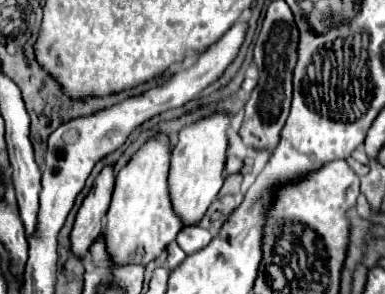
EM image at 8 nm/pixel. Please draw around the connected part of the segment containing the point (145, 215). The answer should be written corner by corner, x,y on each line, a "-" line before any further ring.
165,134
155,136
117,176
111,204
105,214
105,228
101,234
113,266
149,264
165,250
171,240
175,240
177,232
181,230
179,218
171,212
171,202
167,196
171,148
171,140

